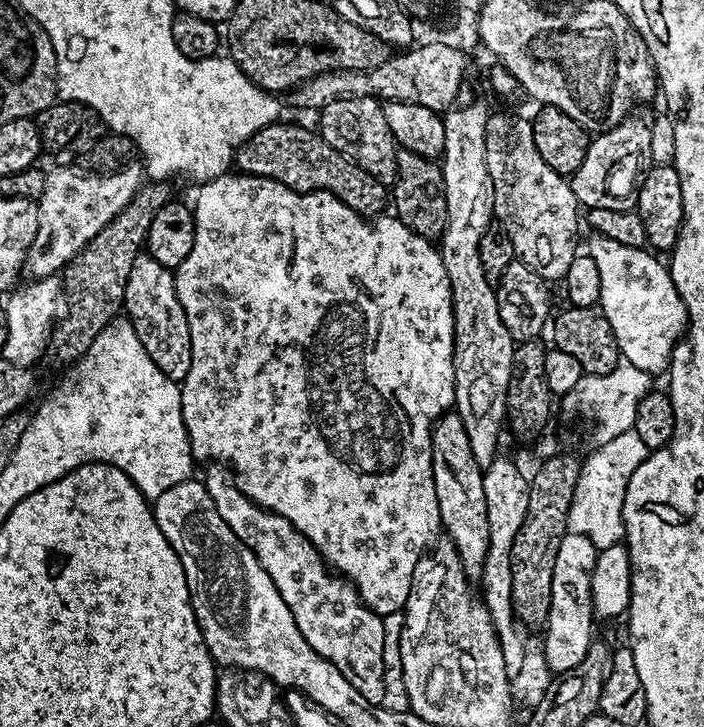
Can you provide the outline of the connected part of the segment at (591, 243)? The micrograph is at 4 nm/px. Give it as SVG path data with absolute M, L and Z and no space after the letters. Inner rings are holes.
M589 235L587 255L598 266L602 282L599 309L620 347L623 359L630 361L640 371L663 373L671 365L672 351L685 335L688 311L672 281L671 271L644 248L622 246L605 236Z

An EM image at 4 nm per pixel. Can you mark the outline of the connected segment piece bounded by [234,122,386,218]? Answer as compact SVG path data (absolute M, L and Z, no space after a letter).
M284 123L268 124L240 145L235 154L234 164L241 173L277 180L279 184L284 184L295 192L329 192L332 196L338 197L343 204L350 206L350 210L354 210L359 216L365 218L375 218L385 211L385 185L379 184L373 176L366 174L366 170L362 170L358 165L347 160L345 156L338 154L338 150L329 146L313 129L311 132L308 128L299 128L296 124Z

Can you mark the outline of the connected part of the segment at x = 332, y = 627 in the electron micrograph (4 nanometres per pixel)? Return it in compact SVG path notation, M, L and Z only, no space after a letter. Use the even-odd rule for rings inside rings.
M212 466L208 472L208 477L203 477L202 483L205 488L208 489L208 494L214 506L218 510L218 514L222 514L222 522L226 522L226 526L230 526L230 530L236 537L239 538L246 546L250 546L253 550L253 558L261 563L261 568L269 575L270 582L277 588L278 594L282 596L283 601L286 602L286 606L290 608L290 614L294 618L294 622L298 626L298 630L302 634L302 638L306 638L308 645L314 649L314 651L320 655L323 660L329 660L329 662L337 668L342 674L342 678L346 678L346 682L350 682L350 686L354 686L354 690L359 696L370 705L380 706L385 703L384 701L384 624L385 621L381 617L377 616L375 612L369 610L363 603L361 603L359 596L356 595L355 589L339 575L333 574L329 567L321 559L319 552L313 547L311 543L290 522L286 522L281 516L275 516L272 512L265 511L264 508L259 508L257 504L253 503L248 496L245 496L239 488L236 487L233 477L229 475L223 467Z

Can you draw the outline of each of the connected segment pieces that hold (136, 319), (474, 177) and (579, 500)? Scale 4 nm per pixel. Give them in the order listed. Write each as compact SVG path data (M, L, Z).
M139 254L134 258L129 277L126 278L122 308L138 334L138 342L142 342L154 366L158 366L158 370L162 370L170 379L183 381L190 370L192 355L188 345L188 323L176 297L173 273L154 262L152 256Z
M480 106L460 107L449 109L443 115L446 142L443 143L444 153L441 156L440 165L446 194L447 226L444 228L444 235L440 238L439 253L443 266L446 268L447 277L450 279L455 320L454 411L462 420L475 462L483 470L488 468L490 462L495 460L498 454L496 448L500 428L502 432L507 415L507 395L516 341L502 323L501 315L498 313L496 291L486 282L479 256L480 238L491 227L494 220L493 184L490 182L485 156L485 123L488 121L489 113Z
M635 430L619 434L605 444L595 447L594 452L583 457L578 474L578 482L574 488L574 498L570 502L568 515L568 531L582 534L594 542L597 550L609 548L621 543L624 539L624 519L622 506L626 498L626 486L630 486L630 478L638 466L648 456L649 449L642 438L638 438Z

